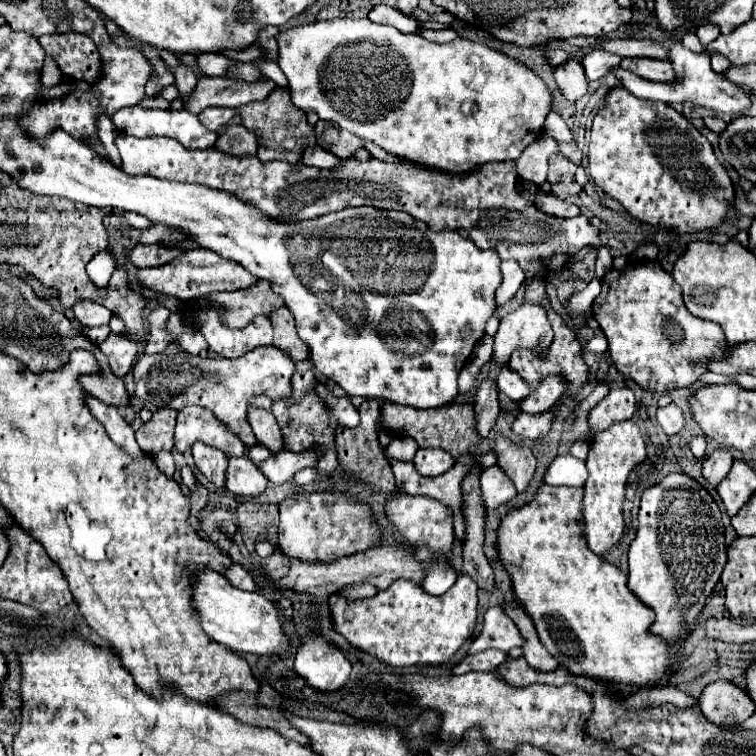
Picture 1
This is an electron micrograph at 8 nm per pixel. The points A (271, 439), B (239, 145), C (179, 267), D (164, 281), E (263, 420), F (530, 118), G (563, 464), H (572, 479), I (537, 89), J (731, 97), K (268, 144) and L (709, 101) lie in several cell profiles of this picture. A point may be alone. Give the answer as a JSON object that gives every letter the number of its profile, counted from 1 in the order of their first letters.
{"A":1,"B":2,"C":3,"D":3,"E":1,"F":4,"G":5,"H":5,"I":4,"J":6,"K":7,"L":6}

